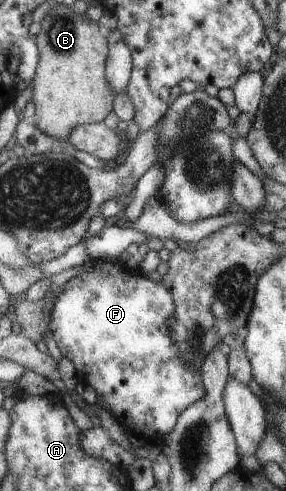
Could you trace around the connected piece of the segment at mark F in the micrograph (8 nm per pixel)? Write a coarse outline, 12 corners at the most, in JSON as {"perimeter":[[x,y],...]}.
{"perimeter":[[93,260],[50,330],[126,435],[204,396],[159,282]]}

